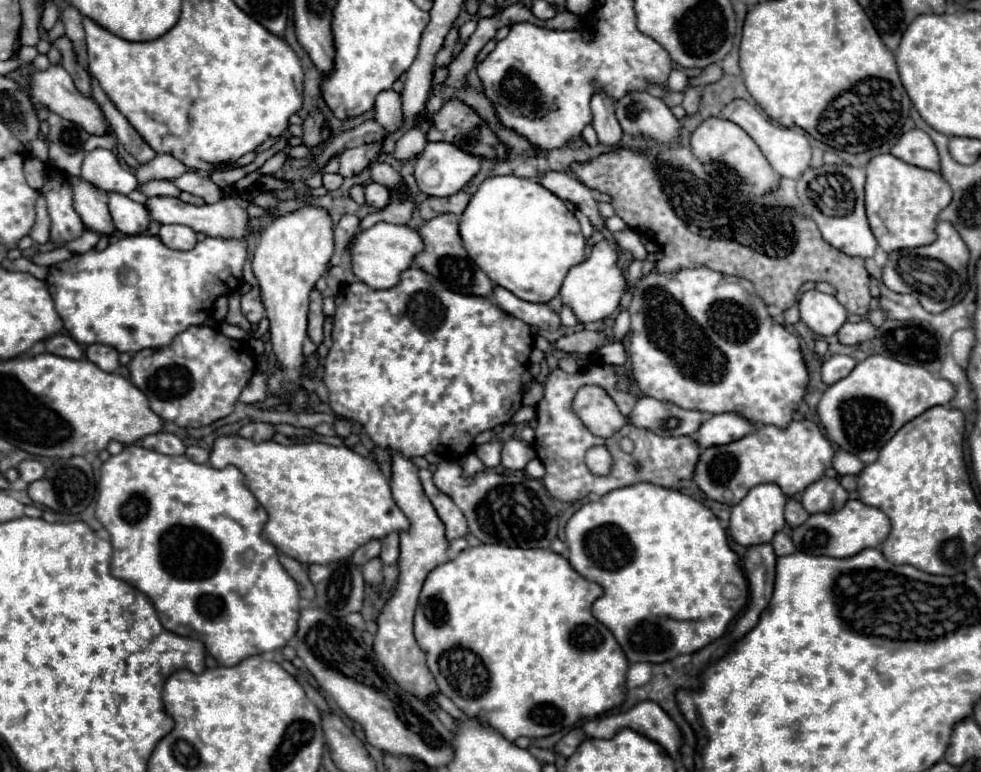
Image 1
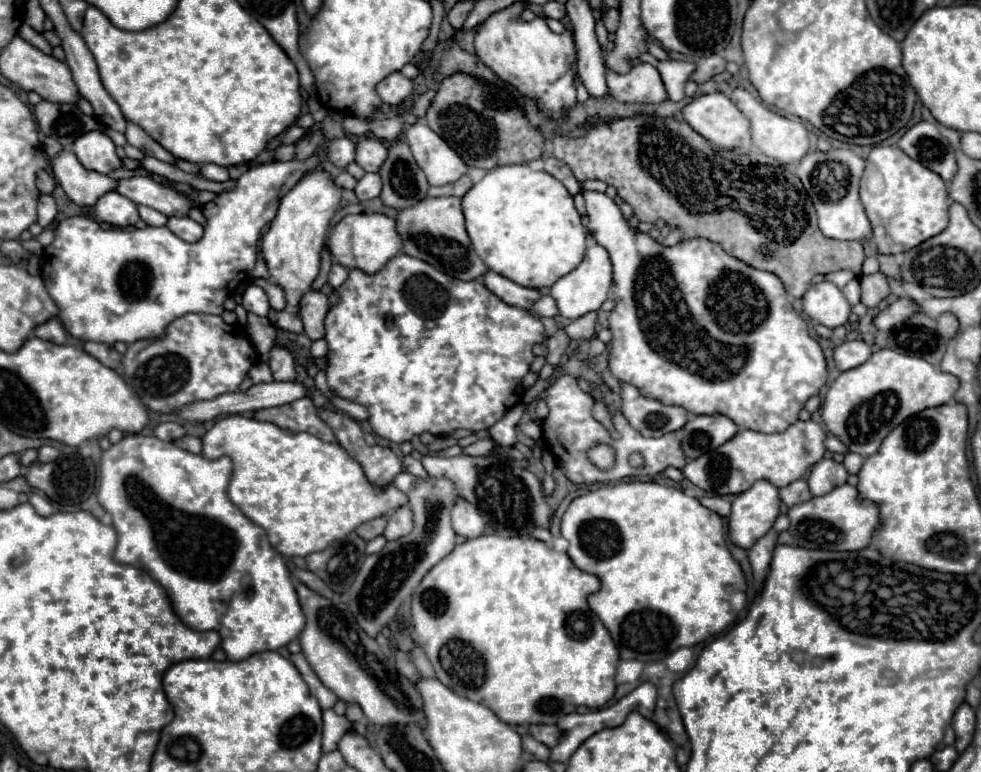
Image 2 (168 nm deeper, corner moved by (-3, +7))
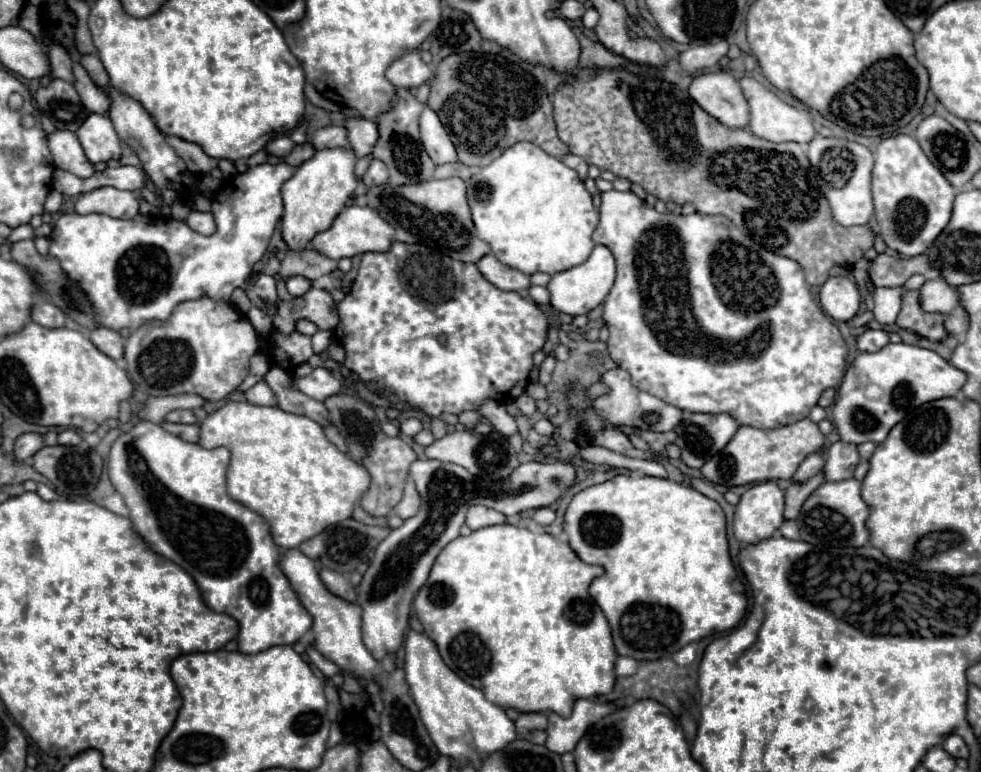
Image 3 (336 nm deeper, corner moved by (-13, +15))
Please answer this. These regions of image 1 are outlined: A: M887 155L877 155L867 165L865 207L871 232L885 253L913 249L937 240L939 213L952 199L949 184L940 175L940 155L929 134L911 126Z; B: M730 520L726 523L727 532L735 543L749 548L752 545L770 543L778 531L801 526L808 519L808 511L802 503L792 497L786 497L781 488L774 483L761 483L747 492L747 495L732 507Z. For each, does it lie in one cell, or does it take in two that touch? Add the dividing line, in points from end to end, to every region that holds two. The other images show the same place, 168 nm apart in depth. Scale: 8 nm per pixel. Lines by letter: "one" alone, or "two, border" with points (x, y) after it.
A: two, border (889, 153), (915, 166), (939, 172)
B: two, border (787, 497), (783, 511), (784, 521), (787, 526)

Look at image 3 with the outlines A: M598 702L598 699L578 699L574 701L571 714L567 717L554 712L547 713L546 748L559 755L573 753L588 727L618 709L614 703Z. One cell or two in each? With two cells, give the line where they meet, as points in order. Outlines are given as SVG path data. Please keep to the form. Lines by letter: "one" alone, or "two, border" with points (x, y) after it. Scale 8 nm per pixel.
A: one

